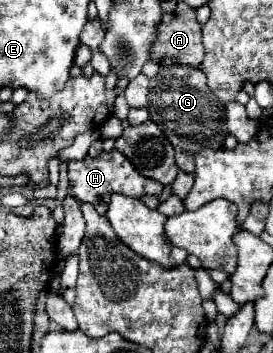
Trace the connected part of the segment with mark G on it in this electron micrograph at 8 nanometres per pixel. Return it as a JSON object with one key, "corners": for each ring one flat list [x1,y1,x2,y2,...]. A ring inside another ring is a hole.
{"corners":[[187,65,161,67,159,73,151,79,147,109,151,121,159,123,159,127,171,141,175,149,175,161,181,171,195,171,195,155,201,149,223,147,223,141,227,137,225,105,219,99,215,99,213,91,209,91,201,69]]}

